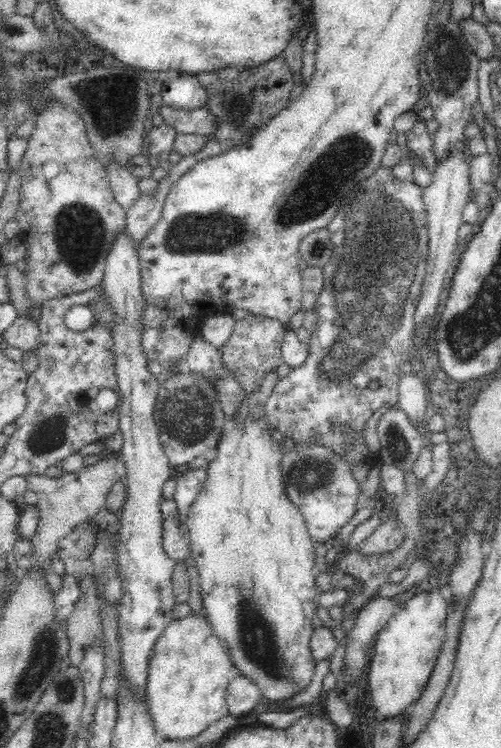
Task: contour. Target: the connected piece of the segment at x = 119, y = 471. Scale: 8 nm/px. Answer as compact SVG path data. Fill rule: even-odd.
M105 450L101 460L94 466L88 466L74 472L74 474L63 474L61 478L50 478L46 475L37 476L30 474L24 476L27 489L36 493L38 498L38 511L40 511L40 522L31 538L34 547L34 558L37 566L51 568L50 558L56 557L59 549L59 540L74 531L80 524L93 518L97 512L105 506L105 498L112 487L125 486L126 465L122 461L121 453Z

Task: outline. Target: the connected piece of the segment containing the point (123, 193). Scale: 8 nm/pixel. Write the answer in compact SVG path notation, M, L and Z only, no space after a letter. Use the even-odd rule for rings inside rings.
M112 161L106 169L115 201L125 210L129 209L141 195L137 185L138 179L126 166L118 165L116 161Z

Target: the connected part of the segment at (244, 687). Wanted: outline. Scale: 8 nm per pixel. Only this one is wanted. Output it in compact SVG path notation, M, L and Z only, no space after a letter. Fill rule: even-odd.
M239 672L236 678L229 681L226 692L226 702L229 706L229 713L235 717L240 716L245 720L245 716L254 706L260 702L262 693L250 678Z

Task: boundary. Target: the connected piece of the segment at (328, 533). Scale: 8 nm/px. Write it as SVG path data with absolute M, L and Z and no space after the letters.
M296 444L281 461L284 493L304 517L316 545L328 542L356 514L362 504L361 485L353 477L352 465L344 456L321 444Z

